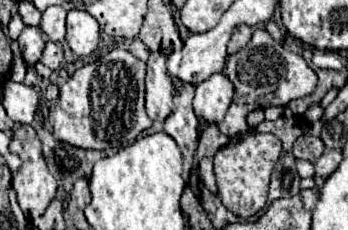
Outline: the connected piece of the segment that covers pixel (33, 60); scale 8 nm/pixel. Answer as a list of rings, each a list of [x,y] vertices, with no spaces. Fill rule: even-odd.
[[[25,26],[25,30],[21,32],[21,36],[17,38],[19,48],[23,52],[25,62],[29,62],[29,66],[35,66],[41,58],[41,52],[45,48],[45,34],[41,28],[33,28],[33,26]]]

